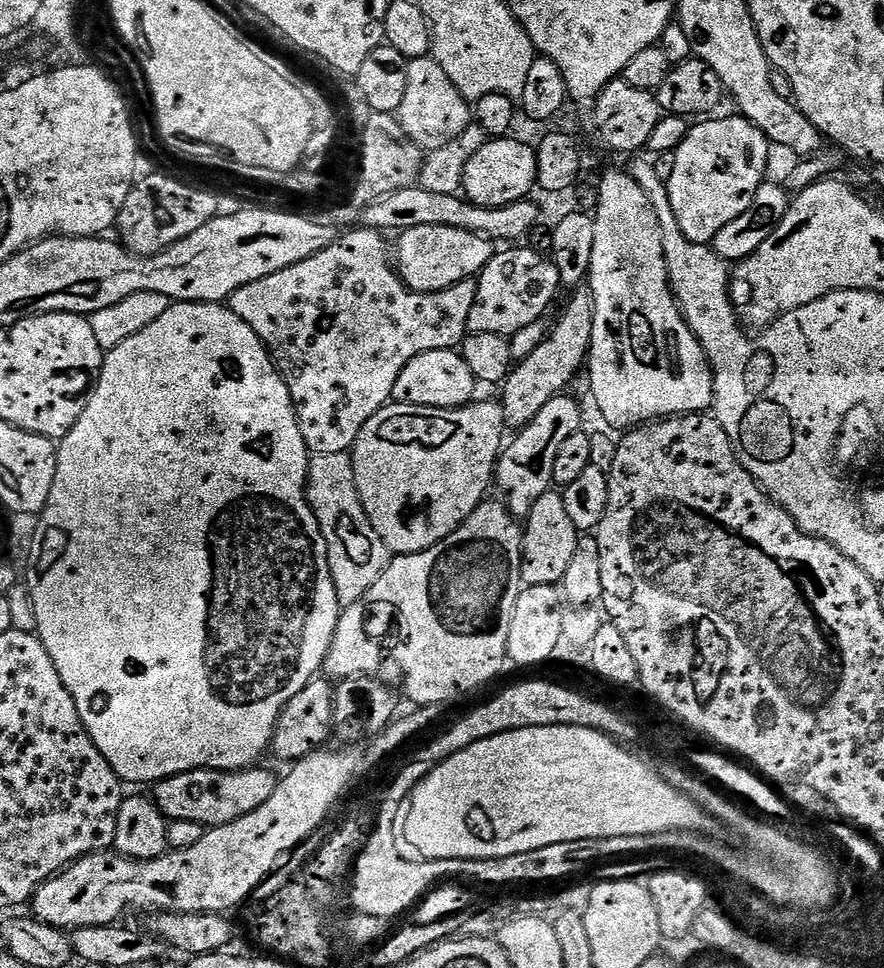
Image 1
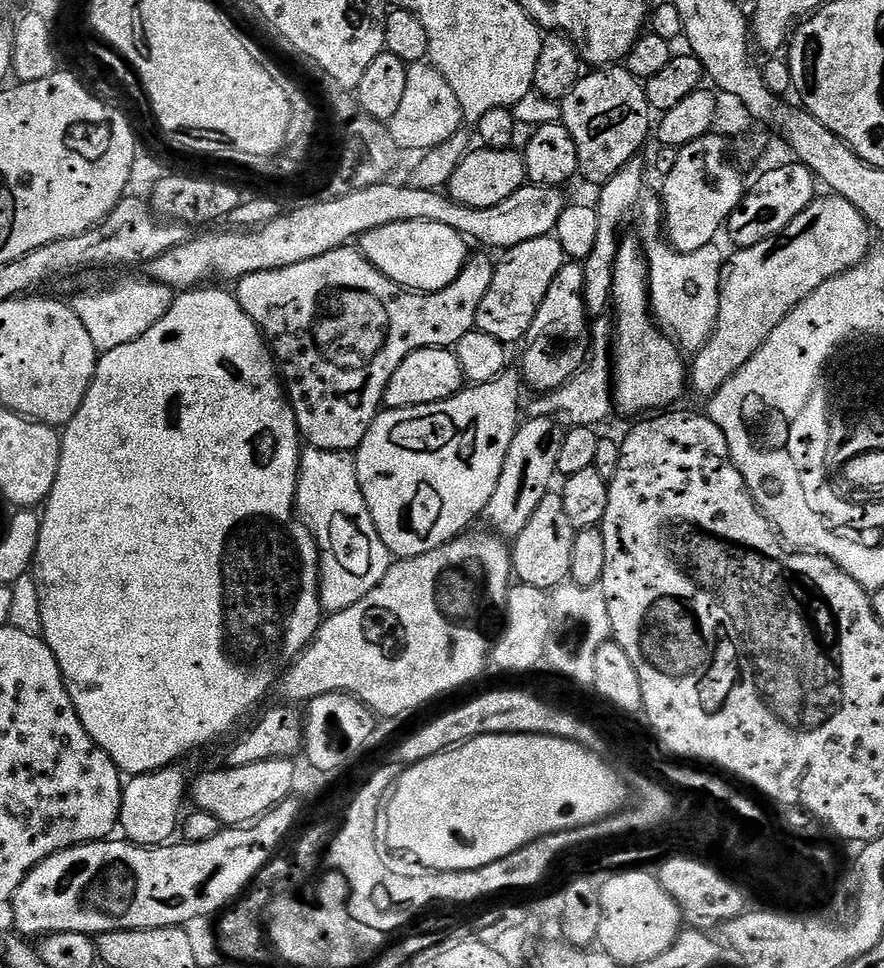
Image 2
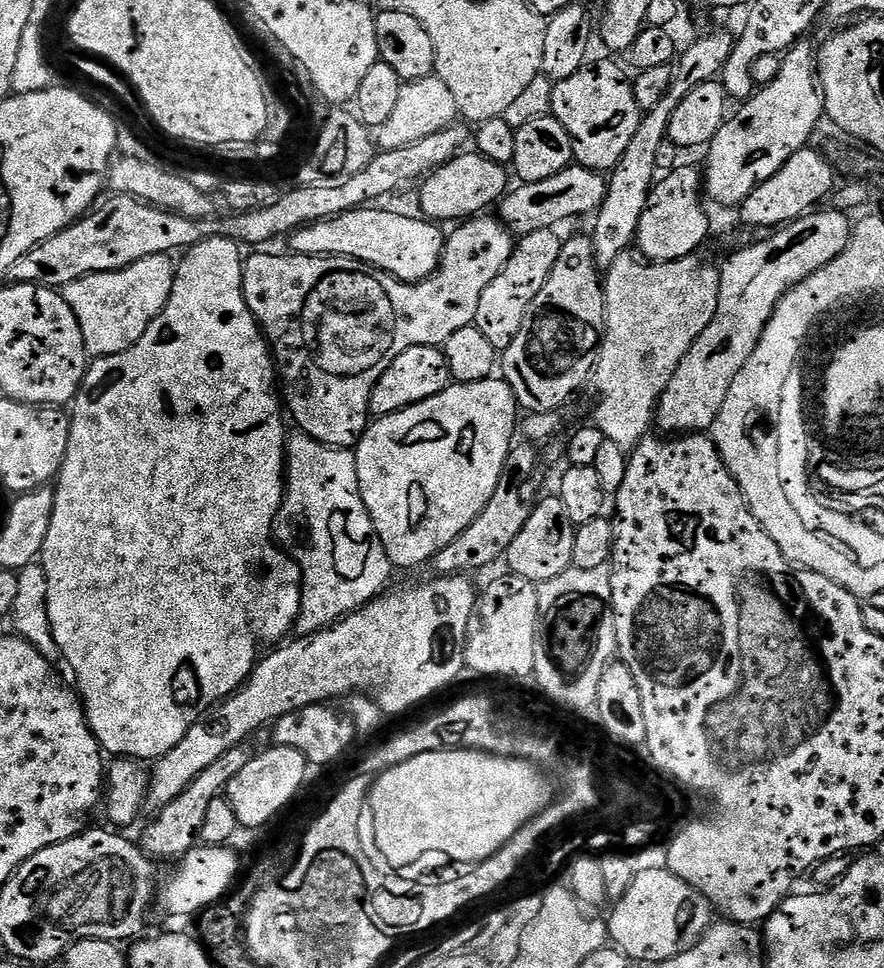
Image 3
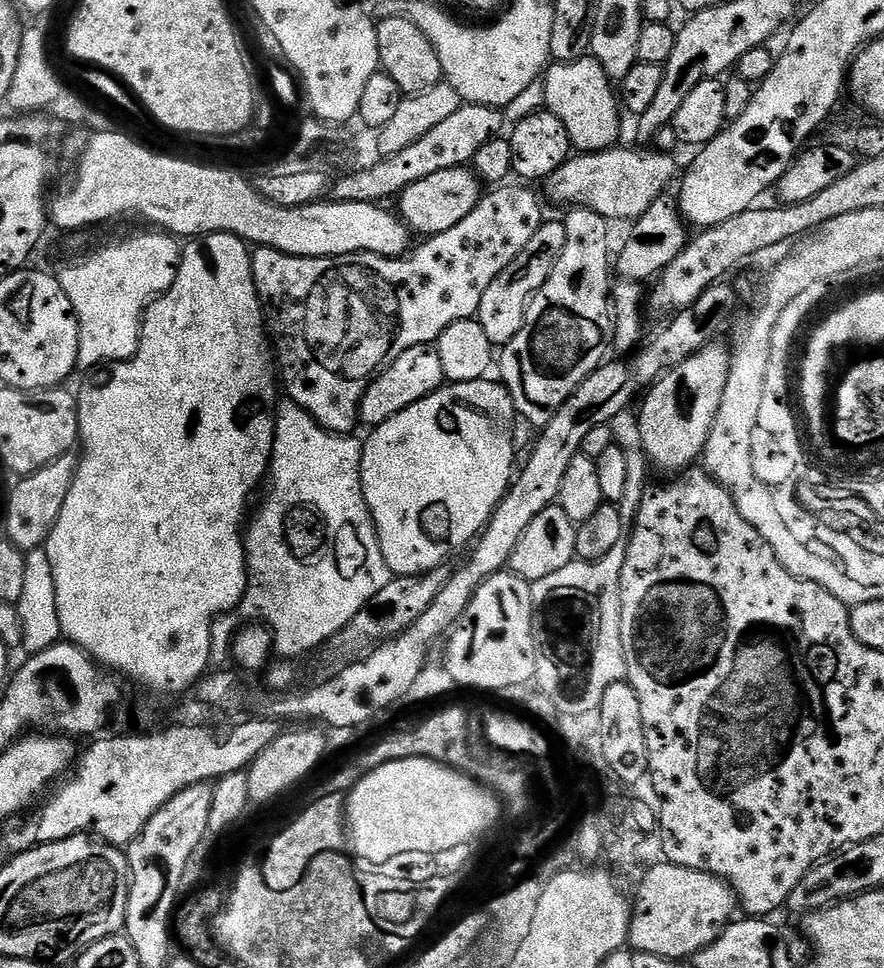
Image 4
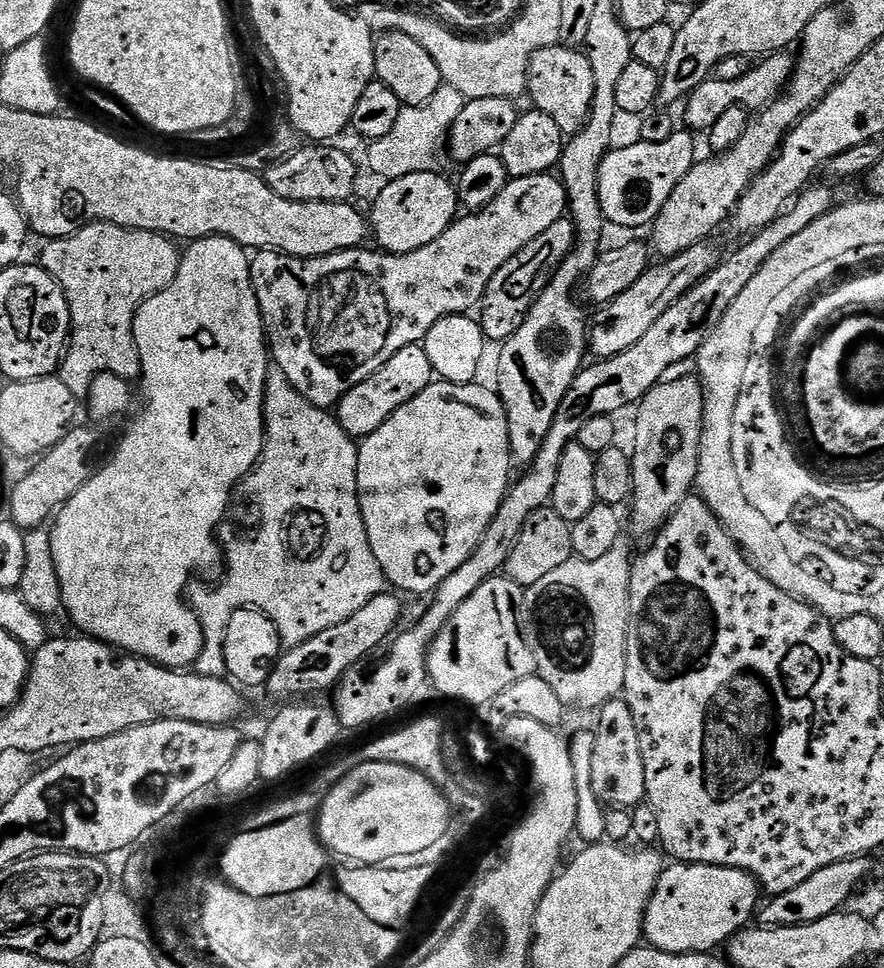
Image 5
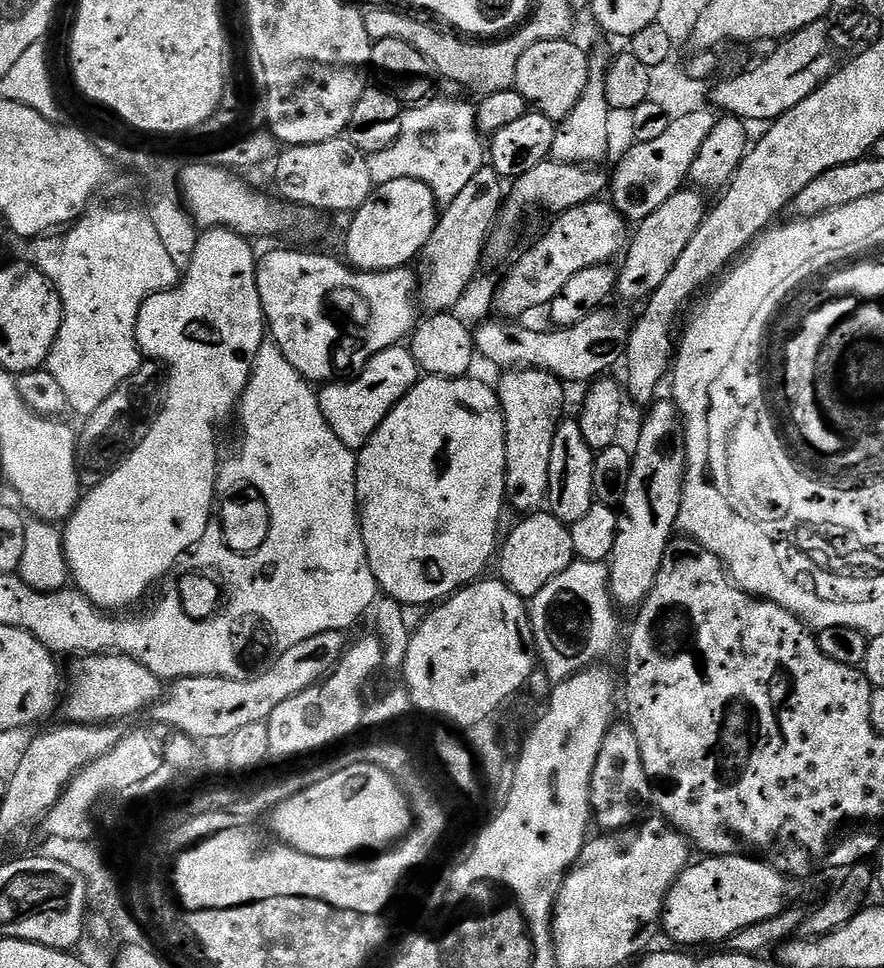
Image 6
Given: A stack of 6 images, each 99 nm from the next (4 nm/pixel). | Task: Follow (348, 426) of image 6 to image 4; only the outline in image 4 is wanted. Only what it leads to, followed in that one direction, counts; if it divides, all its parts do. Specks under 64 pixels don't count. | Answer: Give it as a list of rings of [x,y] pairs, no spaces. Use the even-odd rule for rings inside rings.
[[[427,344],[414,346],[406,350],[406,354],[398,354],[398,358],[394,358],[388,368],[372,379],[372,384],[364,391],[364,397],[360,400],[359,423],[375,426],[386,422],[394,414],[406,410],[406,406],[414,406],[414,402],[437,392],[444,383],[442,358],[438,358],[435,347]]]

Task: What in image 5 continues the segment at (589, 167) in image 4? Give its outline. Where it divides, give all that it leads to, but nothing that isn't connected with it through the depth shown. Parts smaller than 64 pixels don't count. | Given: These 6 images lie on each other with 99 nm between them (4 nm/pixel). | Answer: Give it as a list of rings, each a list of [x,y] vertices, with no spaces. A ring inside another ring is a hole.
[[[678,130],[666,142],[646,142],[637,139],[636,144],[628,144],[625,148],[613,147],[607,155],[599,170],[598,196],[602,202],[604,219],[609,225],[617,224],[620,228],[644,228],[655,224],[662,206],[666,206],[666,198],[674,194],[674,186],[686,178],[686,174],[697,163],[696,144],[693,133],[688,130]]]

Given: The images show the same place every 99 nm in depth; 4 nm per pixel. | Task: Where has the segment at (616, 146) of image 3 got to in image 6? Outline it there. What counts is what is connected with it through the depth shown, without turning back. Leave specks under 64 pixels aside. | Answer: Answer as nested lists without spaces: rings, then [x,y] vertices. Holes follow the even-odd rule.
[[[565,38],[538,42],[518,58],[514,89],[535,111],[557,122],[565,120],[570,110],[578,106],[578,98],[582,98],[582,90],[586,90],[588,81],[589,53],[570,41]]]

